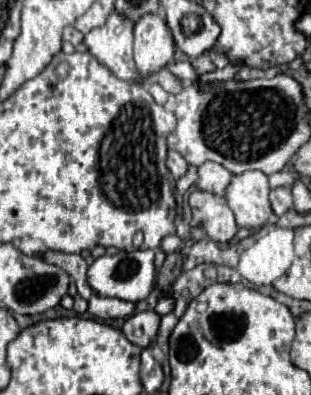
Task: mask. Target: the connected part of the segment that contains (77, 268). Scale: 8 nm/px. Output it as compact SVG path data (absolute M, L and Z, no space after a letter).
M48 251L44 255L44 261L46 263L52 263L60 269L64 269L72 281L76 283L76 289L78 289L78 295L84 297L84 299L90 299L92 297L92 289L90 285L86 283L86 271L88 271L88 265L86 261L80 257L80 255L72 255L72 253L60 253L60 251Z

